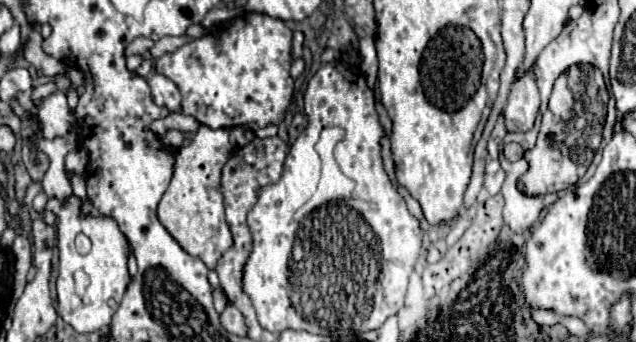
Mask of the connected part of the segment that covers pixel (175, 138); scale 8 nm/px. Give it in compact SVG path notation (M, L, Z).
M171 130L171 132L163 134L163 142L165 142L169 148L181 148L183 142L185 142L185 138L183 138L183 134L181 134L179 130Z

